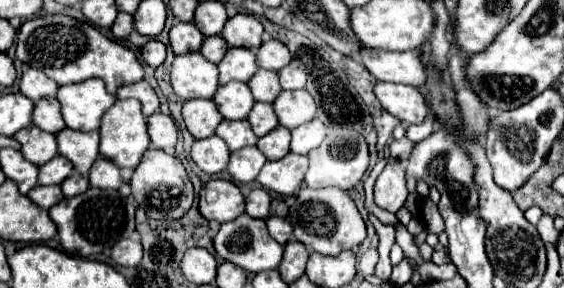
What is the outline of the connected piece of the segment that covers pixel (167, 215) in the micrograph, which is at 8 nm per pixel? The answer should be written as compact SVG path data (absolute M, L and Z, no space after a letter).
M147 149L141 163L137 165L131 177L131 193L139 207L145 209L147 217L153 219L177 219L181 217L193 203L193 185L187 177L183 163L161 149Z

